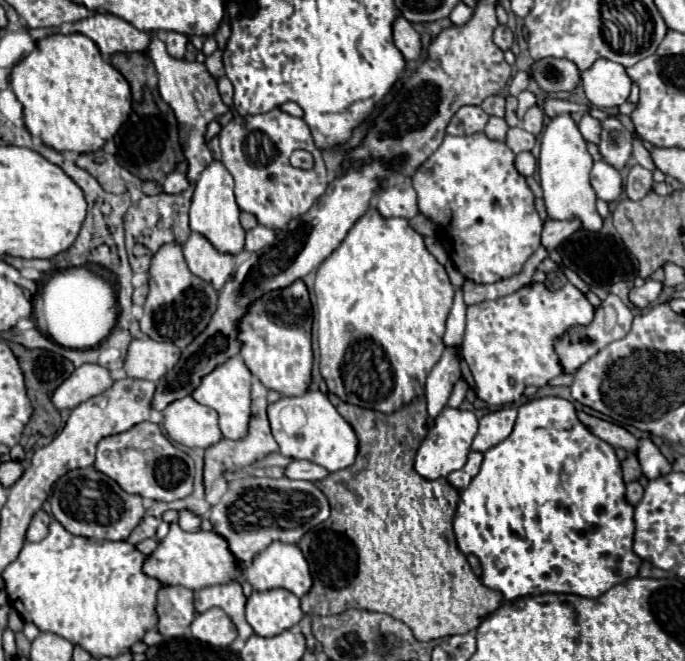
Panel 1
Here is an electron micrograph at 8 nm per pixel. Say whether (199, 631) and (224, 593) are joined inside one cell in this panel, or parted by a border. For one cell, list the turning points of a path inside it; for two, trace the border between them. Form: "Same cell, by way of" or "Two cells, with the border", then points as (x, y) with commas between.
Two cells, with the border (196, 615), (202, 614), (214, 607), (221, 608), (237, 627), (238, 640)

